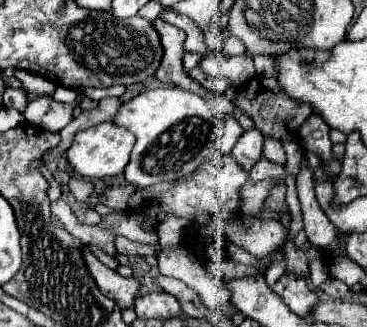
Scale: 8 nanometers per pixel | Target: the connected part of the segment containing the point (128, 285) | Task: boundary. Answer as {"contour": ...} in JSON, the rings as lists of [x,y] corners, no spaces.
{"contour":[[[83,246],[81,252],[83,252],[83,260],[87,264],[87,270],[89,270],[91,278],[95,280],[95,284],[99,286],[99,290],[109,300],[113,300],[115,304],[119,304],[121,310],[133,308],[135,298],[139,298],[141,284],[135,278],[123,278],[115,270],[107,268],[105,264],[101,264],[95,258],[95,254],[89,250],[89,246]]]}

